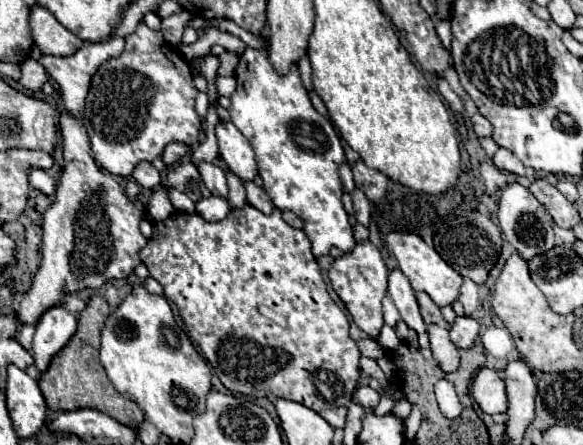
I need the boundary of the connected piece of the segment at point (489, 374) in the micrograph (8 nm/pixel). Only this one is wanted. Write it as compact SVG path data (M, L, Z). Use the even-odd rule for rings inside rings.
M481 367L473 385L471 385L471 395L481 407L481 411L493 415L493 413L503 413L507 409L507 393L505 393L505 383L497 375L497 371Z

